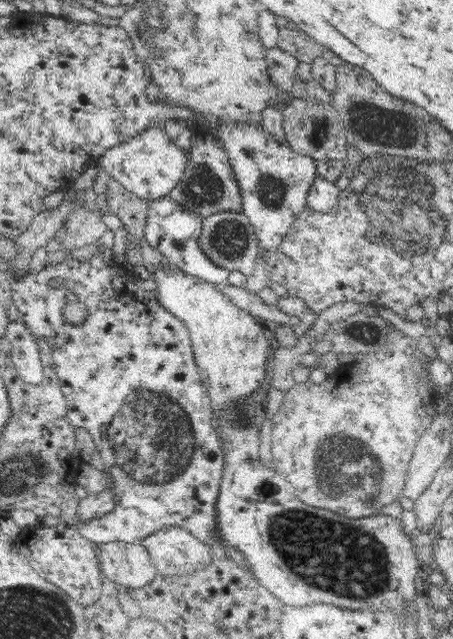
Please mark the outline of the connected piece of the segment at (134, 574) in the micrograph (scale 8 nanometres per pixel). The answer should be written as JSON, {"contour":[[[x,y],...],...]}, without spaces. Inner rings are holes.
{"contour":[[[110,542],[99,545],[98,560],[101,572],[110,582],[118,582],[122,587],[138,588],[138,586],[146,586],[150,582],[150,578],[157,576],[157,570],[152,568],[152,560],[147,550],[138,543]]]}

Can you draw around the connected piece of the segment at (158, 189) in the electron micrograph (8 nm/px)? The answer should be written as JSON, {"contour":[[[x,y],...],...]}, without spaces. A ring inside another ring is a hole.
{"contour":[[[148,127],[129,142],[109,148],[98,158],[99,166],[105,179],[117,190],[126,190],[147,201],[166,197],[174,188],[191,162],[191,155],[186,149],[176,145],[167,134],[167,128]]]}

